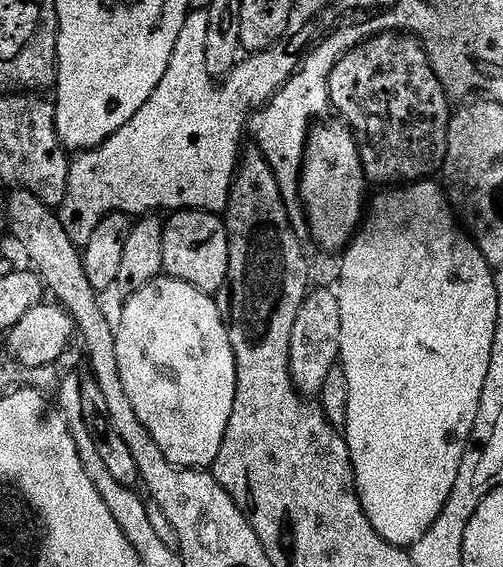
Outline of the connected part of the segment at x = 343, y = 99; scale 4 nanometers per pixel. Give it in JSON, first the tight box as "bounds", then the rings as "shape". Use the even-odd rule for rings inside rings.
{"bounds":[329,32,453,188],"shape":[[[384,32],[354,46],[339,60],[329,76],[329,92],[334,113],[349,127],[359,143],[363,176],[372,187],[399,188],[438,175],[447,159],[447,126],[453,113],[447,91],[435,75],[422,42],[403,32]]]}

